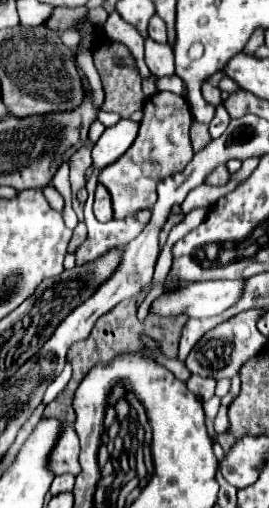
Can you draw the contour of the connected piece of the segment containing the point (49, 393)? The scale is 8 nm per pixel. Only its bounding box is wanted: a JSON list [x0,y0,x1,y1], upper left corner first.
[44,361,72,403]

